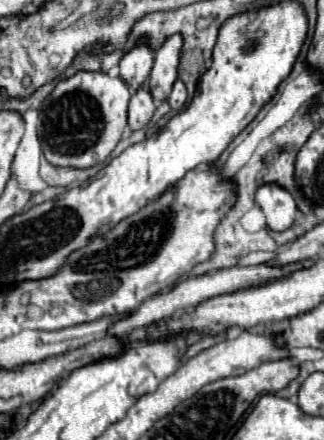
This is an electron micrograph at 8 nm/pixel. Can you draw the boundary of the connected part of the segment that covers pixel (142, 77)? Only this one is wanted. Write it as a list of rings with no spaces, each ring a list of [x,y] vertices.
[[[140,43],[122,57],[120,77],[124,77],[128,87],[136,91],[140,89],[140,85],[148,81],[152,63],[154,63],[154,51],[146,43]]]

